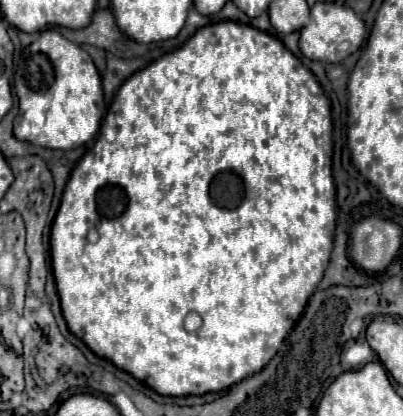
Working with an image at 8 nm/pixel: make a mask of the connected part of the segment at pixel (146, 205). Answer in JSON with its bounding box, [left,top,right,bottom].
[51,21,337,395]

